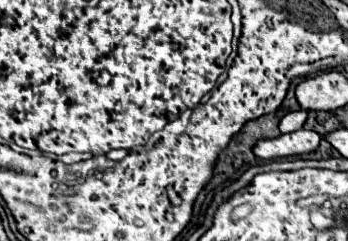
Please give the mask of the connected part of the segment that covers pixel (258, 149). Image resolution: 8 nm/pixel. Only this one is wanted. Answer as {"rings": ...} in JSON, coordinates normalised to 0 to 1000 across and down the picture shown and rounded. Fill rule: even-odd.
{"rings":[[[856,535],[845,552],[805,560],[805,568],[787,568],[787,577],[747,577],[724,610],[724,627],[730,627],[736,651],[747,651],[759,668],[839,651],[839,643],[879,643],[879,635],[897,635],[897,627],[914,618],[920,577],[925,568],[902,544]]]}

